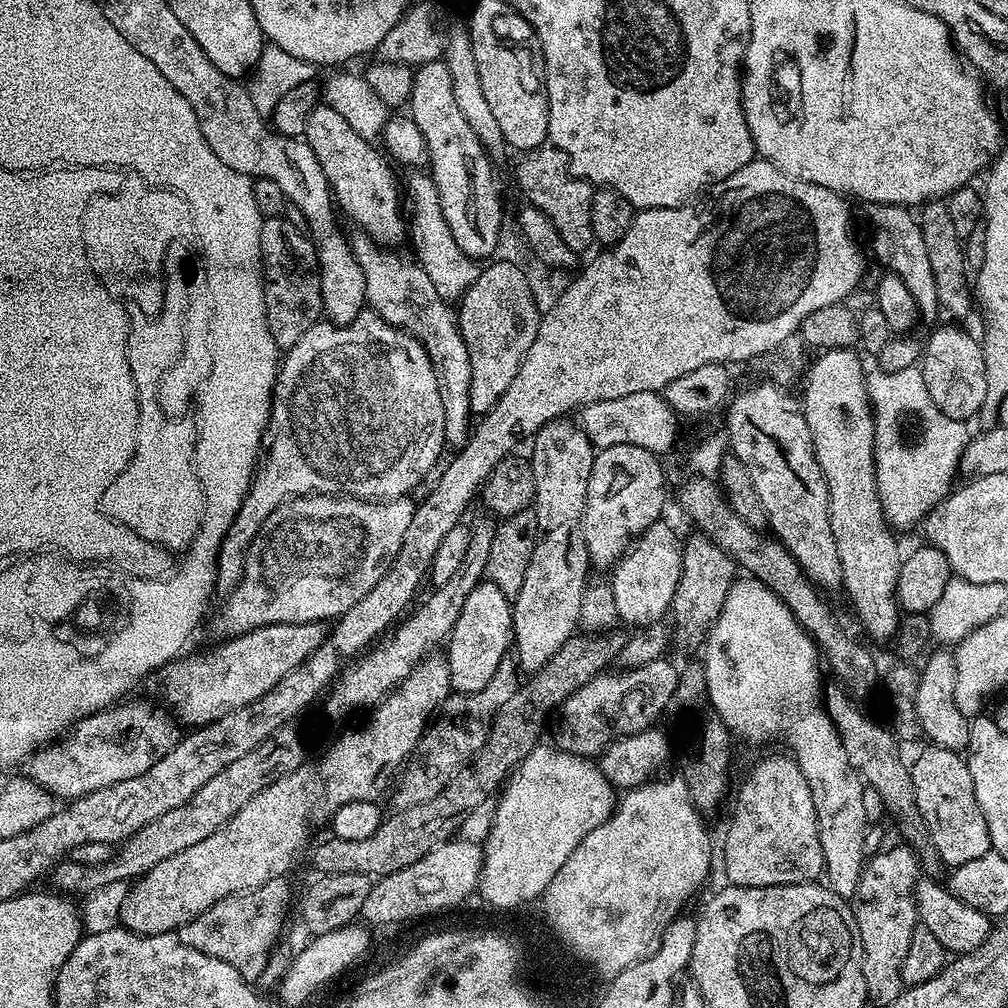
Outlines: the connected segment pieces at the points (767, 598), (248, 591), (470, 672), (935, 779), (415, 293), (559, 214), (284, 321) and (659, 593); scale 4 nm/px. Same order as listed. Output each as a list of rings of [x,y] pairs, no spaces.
[[[740,578],[729,589],[720,616],[706,633],[703,648],[702,663],[708,700],[728,727],[729,733],[736,738],[741,736],[744,740],[781,740],[793,748],[791,751],[795,762],[810,786],[810,798],[814,798],[814,814],[818,818],[827,887],[845,898],[855,897],[856,887],[860,885],[860,873],[866,863],[863,840],[870,824],[862,807],[865,783],[859,772],[852,767],[846,746],[842,746],[838,730],[828,716],[828,709],[824,707],[822,684],[820,688],[822,656],[816,641],[767,585],[753,578]]]
[[[313,494],[311,496],[298,496],[280,504],[272,511],[270,518],[266,518],[266,522],[258,530],[256,537],[252,539],[252,544],[248,547],[248,552],[244,556],[242,578],[236,583],[234,591],[227,593],[225,600],[228,601],[221,606],[220,613],[213,618],[213,630],[220,635],[220,638],[235,638],[247,632],[252,632],[256,628],[270,626],[271,624],[315,624],[339,618],[346,610],[350,610],[350,606],[354,606],[354,602],[366,598],[366,594],[370,590],[374,590],[374,586],[394,562],[394,558],[398,554],[398,546],[402,546],[402,534],[406,534],[406,526],[410,526],[410,518],[416,509],[416,504],[410,501],[411,499],[408,496],[377,502],[375,500],[361,500],[343,494]]]
[[[482,582],[470,590],[462,605],[462,614],[454,622],[452,634],[446,641],[446,659],[450,670],[450,682],[457,692],[477,692],[494,678],[498,662],[509,655],[512,644],[512,605],[510,598],[498,590],[498,586]]]
[[[928,746],[916,761],[911,761],[910,771],[918,798],[918,810],[928,828],[934,850],[938,850],[941,865],[949,869],[957,868],[992,851],[986,818],[978,806],[974,790],[974,778],[968,769],[967,759],[961,753],[949,748]]]
[[[358,234],[351,239],[352,253],[363,270],[365,301],[388,324],[403,328],[423,345],[431,360],[433,387],[442,410],[445,443],[453,448],[463,447],[472,428],[470,406],[470,356],[465,340],[455,324],[451,305],[441,298],[434,282],[427,277],[419,263],[411,257],[396,254],[394,250],[381,248],[368,236]]]
[[[541,146],[523,153],[519,158],[521,160],[516,168],[516,184],[525,196],[524,200],[549,218],[561,235],[562,242],[570,250],[584,254],[584,251],[594,244],[590,226],[593,185],[573,176],[572,169],[568,166],[568,156],[561,148]]]
[[[268,218],[260,225],[260,263],[264,277],[266,322],[277,349],[293,348],[321,319],[324,303],[316,246],[301,229],[283,218]]]
[[[654,523],[635,537],[628,551],[616,561],[610,572],[619,619],[624,624],[633,624],[632,628],[636,630],[645,629],[650,624],[659,624],[669,615],[674,590],[682,574],[684,545],[681,537],[676,537],[675,530],[664,523]]]

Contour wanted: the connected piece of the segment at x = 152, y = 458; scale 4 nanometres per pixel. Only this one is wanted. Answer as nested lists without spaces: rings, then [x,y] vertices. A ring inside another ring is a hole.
[[[144,388],[144,420],[146,410],[156,430],[144,426],[136,464],[124,472],[124,481],[116,480],[116,484],[112,484],[112,492],[104,496],[100,506],[108,504],[104,514],[118,510],[116,523],[125,528],[140,530],[140,536],[146,534],[147,540],[156,538],[156,544],[164,548],[180,550],[191,543],[203,522],[204,494],[193,463],[196,445],[192,443],[192,428],[188,428],[188,420],[168,420],[168,416],[152,404],[152,392],[148,392],[148,388]]]

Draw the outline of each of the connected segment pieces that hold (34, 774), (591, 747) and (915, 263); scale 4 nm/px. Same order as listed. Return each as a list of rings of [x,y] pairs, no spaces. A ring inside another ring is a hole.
[[[120,702],[111,708],[104,709],[103,712],[97,712],[94,716],[87,716],[85,720],[75,724],[63,737],[62,742],[53,742],[41,748],[39,752],[35,752],[26,764],[28,779],[33,780],[38,786],[47,788],[57,798],[63,798],[63,796],[75,798],[90,794],[99,788],[114,786],[114,782],[122,782],[126,778],[146,774],[146,770],[150,770],[154,762],[166,758],[166,754],[174,750],[174,746],[182,738],[182,732],[176,729],[177,721],[167,711],[159,712],[152,704],[128,703]]]
[[[661,658],[637,668],[612,671],[596,676],[560,705],[555,747],[575,756],[596,758],[621,736],[644,732],[657,723],[656,719],[664,711],[669,711],[678,668],[668,658]]]
[[[882,204],[871,209],[872,224],[876,229],[872,232],[872,252],[885,264],[887,271],[902,278],[902,282],[906,282],[906,290],[910,290],[910,294],[914,294],[914,298],[918,302],[935,302],[938,298],[938,286],[934,284],[934,270],[930,270],[930,254],[926,254],[926,242],[922,242],[922,230],[920,229],[917,217],[912,216],[907,207],[899,204]]]

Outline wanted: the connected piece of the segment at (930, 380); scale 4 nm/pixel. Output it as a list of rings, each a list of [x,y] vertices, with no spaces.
[[[940,328],[928,344],[922,348],[922,363],[919,365],[926,388],[934,398],[934,406],[947,418],[968,422],[979,413],[982,402],[986,402],[986,362],[979,339],[960,328]]]

